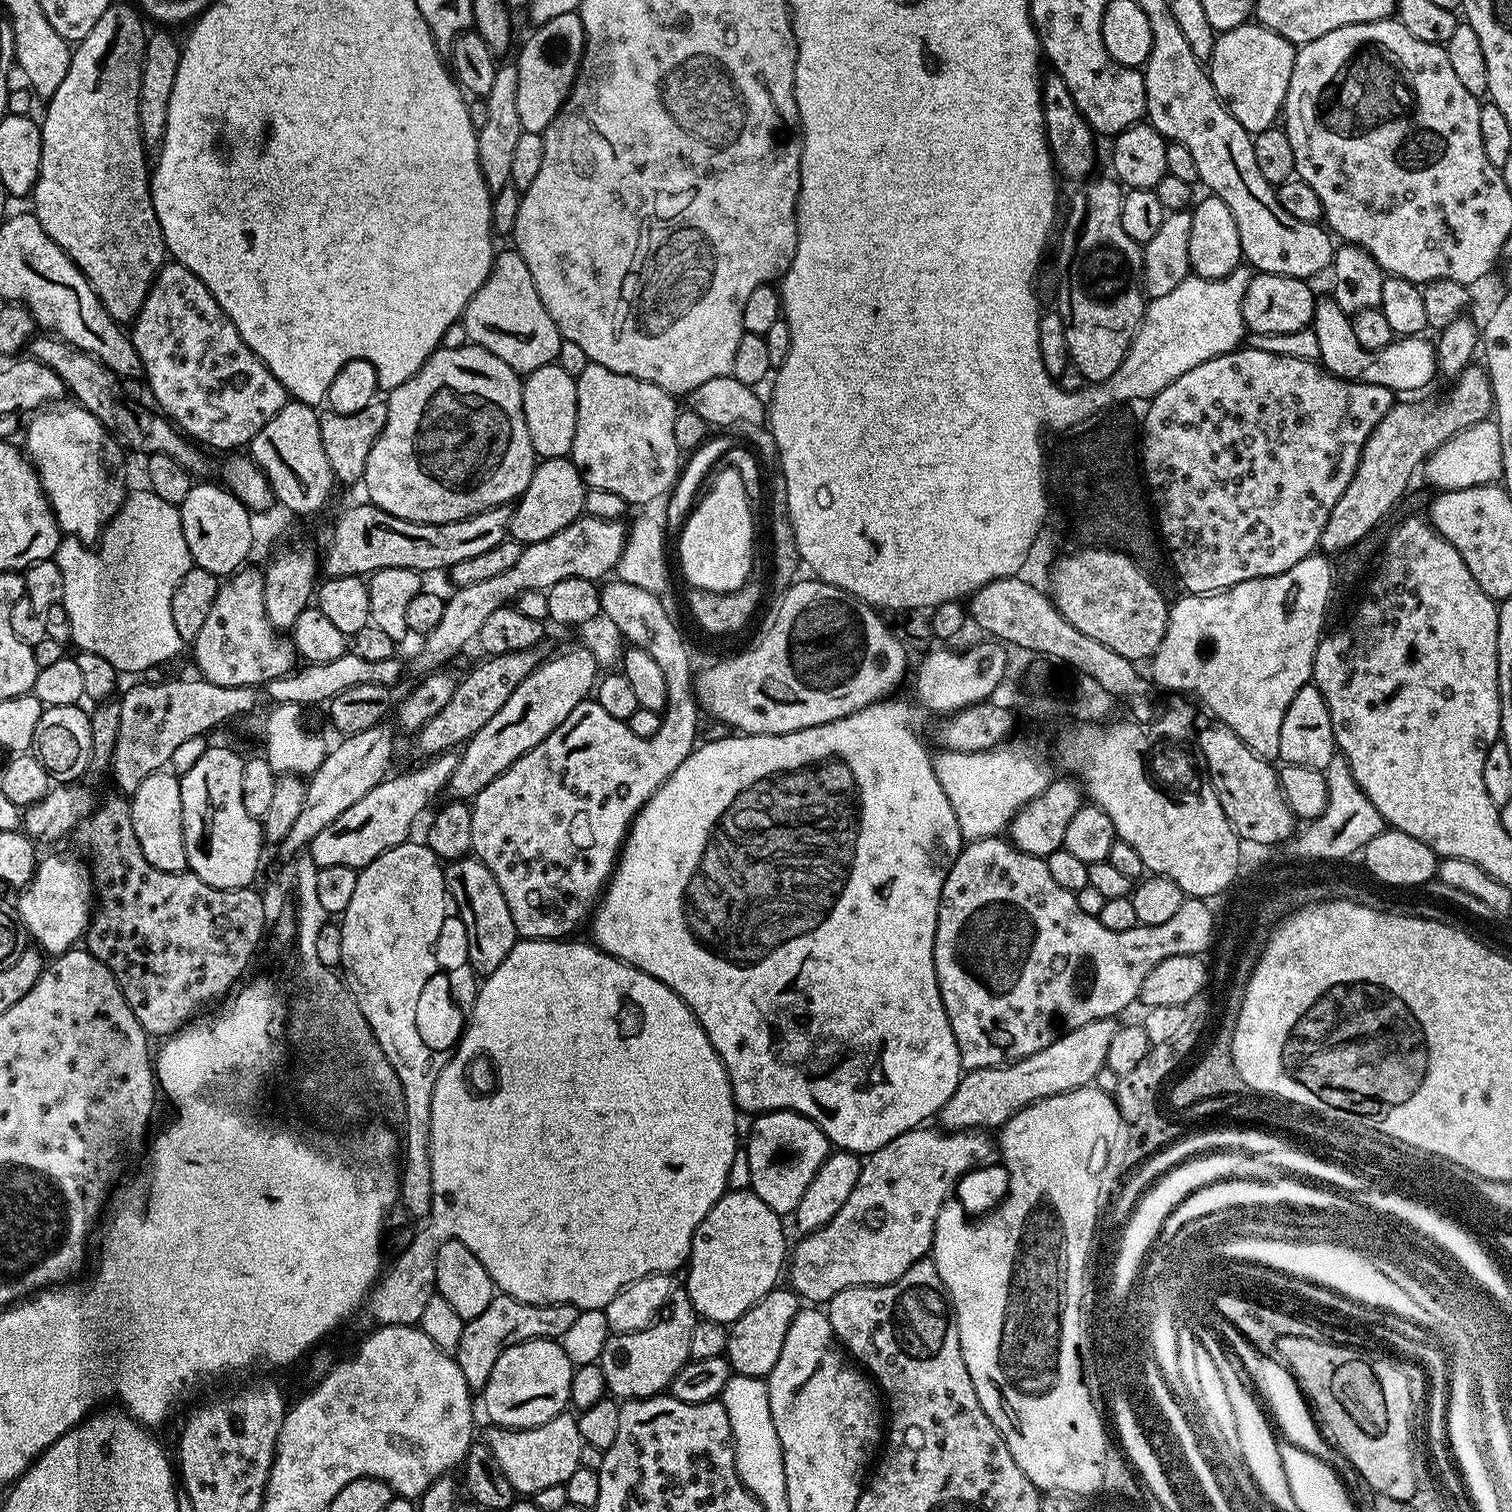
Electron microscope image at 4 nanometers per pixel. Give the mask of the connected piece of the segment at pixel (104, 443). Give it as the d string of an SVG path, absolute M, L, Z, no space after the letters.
M57 402L35 413L27 421L23 436L26 455L38 474L61 533L95 545L114 513L124 505L125 449L90 410L75 402Z

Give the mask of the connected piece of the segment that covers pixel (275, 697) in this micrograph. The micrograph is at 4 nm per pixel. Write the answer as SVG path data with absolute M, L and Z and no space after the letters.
M349 650L342 654L342 658L334 658L331 662L318 662L317 664L305 663L293 671L287 672L285 676L274 678L266 686L266 692L272 699L273 705L305 706L304 704L320 704L320 706L324 706L335 696L342 694L342 690L346 690L350 686L366 686L367 684L395 686L403 672L404 664L396 656L378 662L370 662L360 658L353 650Z

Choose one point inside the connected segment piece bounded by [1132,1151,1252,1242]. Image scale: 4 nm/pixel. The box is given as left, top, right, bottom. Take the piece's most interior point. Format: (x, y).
(1154, 1206)

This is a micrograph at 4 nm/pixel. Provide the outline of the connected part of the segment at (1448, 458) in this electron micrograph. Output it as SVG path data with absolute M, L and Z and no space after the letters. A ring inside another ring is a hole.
M1489 418L1456 432L1438 450L1429 454L1422 465L1422 476L1440 492L1453 492L1463 488L1473 488L1483 484L1497 483L1503 477L1502 470L1502 434L1495 419ZM1436 487L1436 488L1435 488Z

